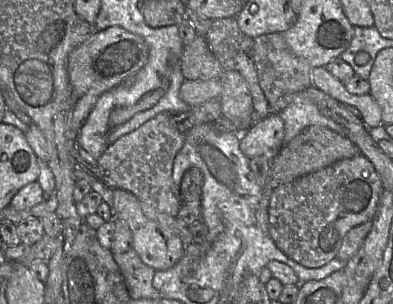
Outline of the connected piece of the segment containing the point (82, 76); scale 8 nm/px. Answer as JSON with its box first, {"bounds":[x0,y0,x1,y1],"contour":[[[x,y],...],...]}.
{"bounds":[69,26,149,97],"contour":[[[113,26],[98,31],[69,54],[69,80],[78,97],[86,93],[101,95],[134,77],[145,66],[148,57],[149,47],[144,38],[122,27]]]}

